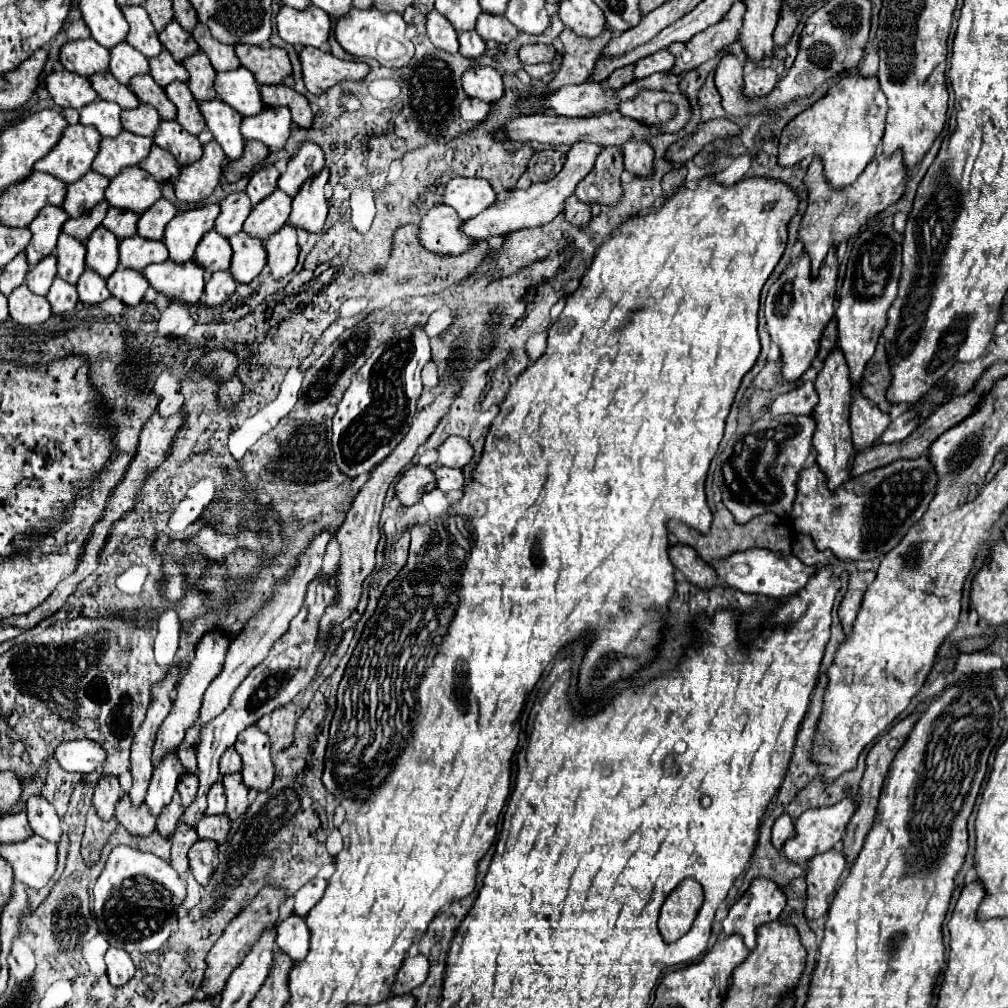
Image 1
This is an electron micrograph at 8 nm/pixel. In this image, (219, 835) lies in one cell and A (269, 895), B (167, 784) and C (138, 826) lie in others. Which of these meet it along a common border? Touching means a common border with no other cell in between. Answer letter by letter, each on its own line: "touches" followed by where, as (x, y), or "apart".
A: apart
B: apart
C: apart

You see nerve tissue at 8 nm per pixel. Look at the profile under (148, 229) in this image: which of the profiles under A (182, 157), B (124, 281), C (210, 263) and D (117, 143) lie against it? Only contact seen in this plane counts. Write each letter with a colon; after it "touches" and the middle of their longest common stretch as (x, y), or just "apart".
A: apart
B: apart
C: apart
D: apart

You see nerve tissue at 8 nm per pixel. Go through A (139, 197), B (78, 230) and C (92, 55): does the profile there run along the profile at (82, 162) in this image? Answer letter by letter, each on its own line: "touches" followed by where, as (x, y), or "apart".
A: apart
B: apart
C: apart

